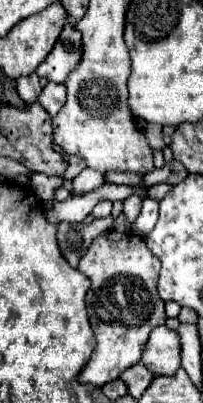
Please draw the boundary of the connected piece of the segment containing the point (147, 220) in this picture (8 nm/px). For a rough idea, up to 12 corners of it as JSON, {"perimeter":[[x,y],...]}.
{"perimeter":[[143,198],[133,232],[147,236],[159,216],[159,202]]}

